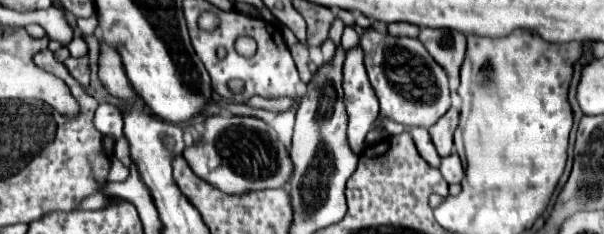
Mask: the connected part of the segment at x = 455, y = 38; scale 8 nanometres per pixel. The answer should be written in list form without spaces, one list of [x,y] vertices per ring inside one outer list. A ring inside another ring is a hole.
[[[420,28],[418,40],[426,46],[430,56],[448,72],[458,74],[464,54],[466,54],[466,36],[452,32],[448,28]]]

